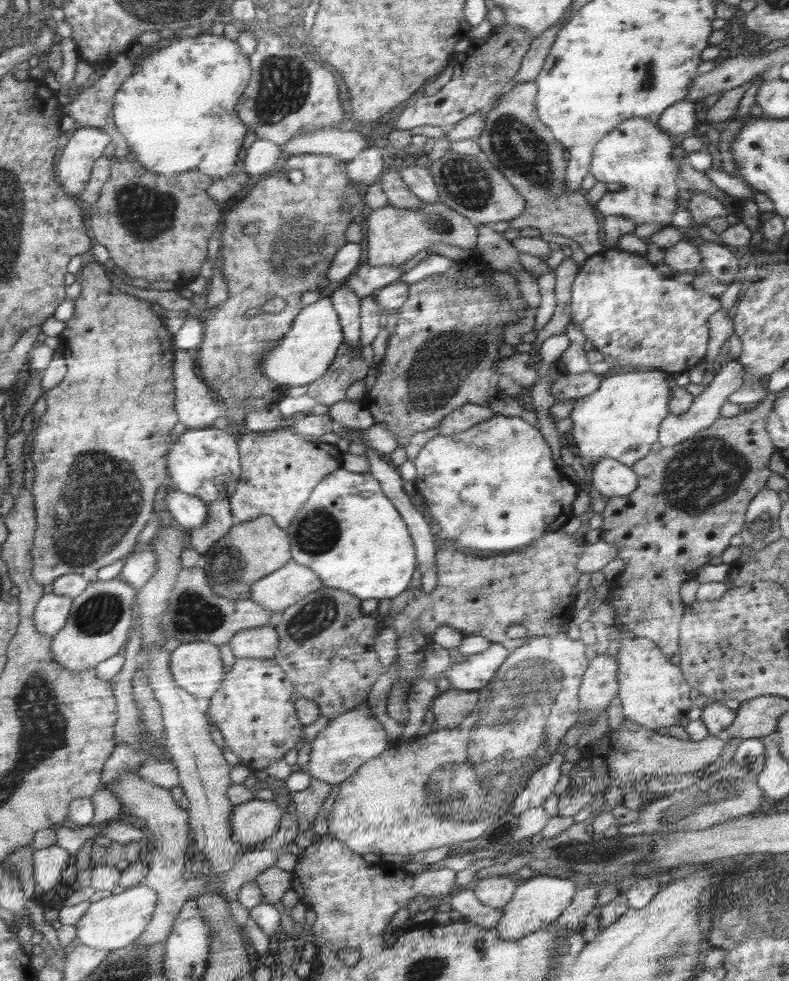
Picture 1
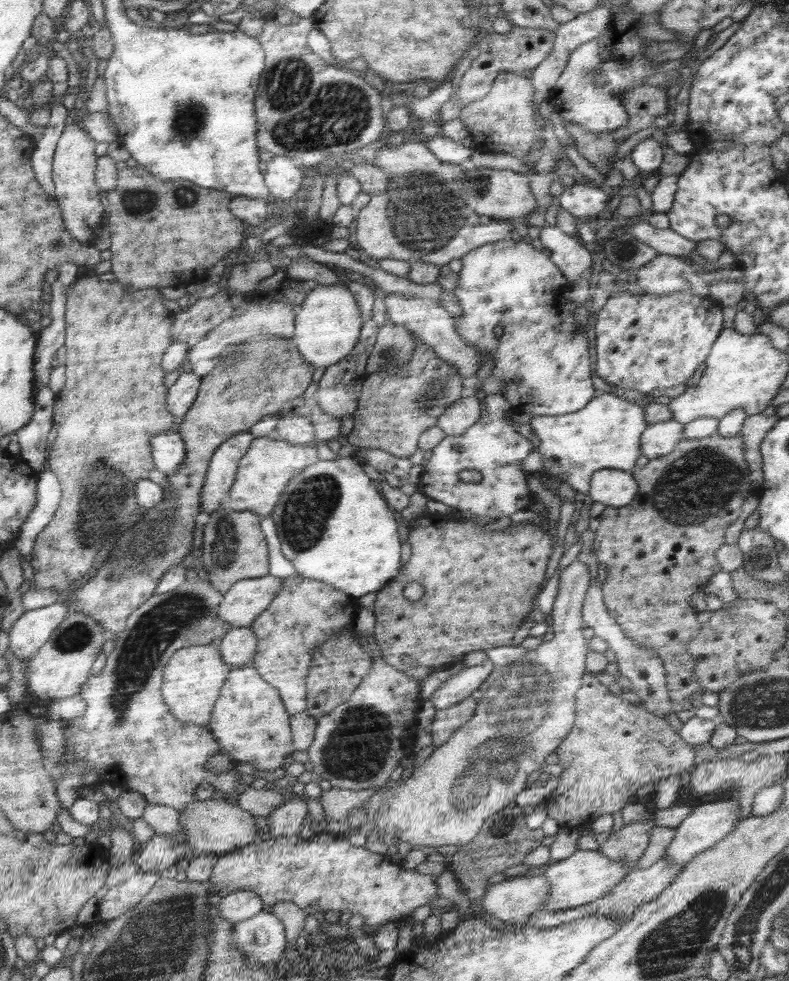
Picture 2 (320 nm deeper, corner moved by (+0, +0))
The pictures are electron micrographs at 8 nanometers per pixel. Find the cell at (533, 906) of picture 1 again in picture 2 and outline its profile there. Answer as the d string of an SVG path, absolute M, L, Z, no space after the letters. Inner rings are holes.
M576 850L576 853L572 856L568 856L565 860L556 862L556 864L552 864L552 866L549 866L545 872L541 872L542 875L544 875L548 882L551 882L551 893L550 896L548 896L548 900L544 902L543 910L544 911L558 911L558 910L565 910L565 909L574 909L583 905L588 905L588 903L592 902L594 903L596 900L600 898L606 897L611 891L615 888L616 885L618 885L620 882L624 881L627 875L630 871L634 869L629 869L627 866L624 866L624 862L614 862L614 860L608 859L606 855L602 854L602 852L599 852L599 850Z

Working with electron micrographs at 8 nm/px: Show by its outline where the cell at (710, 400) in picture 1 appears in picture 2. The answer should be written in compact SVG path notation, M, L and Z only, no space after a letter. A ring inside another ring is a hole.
M674 420L658 422L647 426L642 436L642 454L649 460L671 453L682 441L687 426Z

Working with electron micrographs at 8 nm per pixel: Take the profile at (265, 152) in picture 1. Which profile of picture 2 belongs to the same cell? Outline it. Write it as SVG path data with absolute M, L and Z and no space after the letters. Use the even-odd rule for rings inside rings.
M275 155L267 162L264 178L267 179L268 190L271 195L282 200L290 200L298 194L305 170L286 156Z

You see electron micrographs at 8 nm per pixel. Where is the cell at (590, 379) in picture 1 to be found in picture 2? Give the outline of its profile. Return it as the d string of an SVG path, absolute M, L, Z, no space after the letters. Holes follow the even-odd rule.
M511 238L502 239L484 246L479 246L471 250L462 258L462 269L457 272L457 281L453 295L457 298L457 303L462 306L462 316L455 318L455 327L459 337L470 347L478 349L478 355L482 358L490 358L494 362L492 376L494 378L504 379L504 388L502 388L502 397L516 408L516 415L526 413L534 416L561 416L564 414L576 413L578 410L584 409L586 404L594 400L594 386L592 386L592 370L590 370L590 352L588 352L588 338L586 333L582 332L581 324L576 322L576 305L570 302L568 292L570 292L570 284L566 282L566 278L560 269L550 260L550 257L543 250L537 250L529 243L524 241L515 242ZM496 328L502 328L502 334L496 336Z

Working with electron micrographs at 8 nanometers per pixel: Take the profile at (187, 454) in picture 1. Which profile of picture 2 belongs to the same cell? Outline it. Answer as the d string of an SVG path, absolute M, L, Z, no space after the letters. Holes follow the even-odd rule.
M176 430L157 434L151 441L156 468L166 475L176 473L186 460L184 438Z

